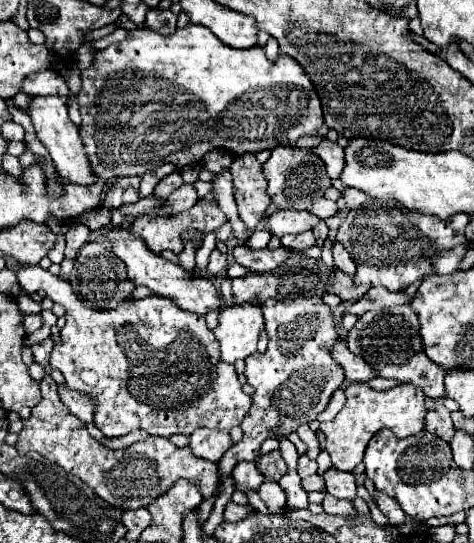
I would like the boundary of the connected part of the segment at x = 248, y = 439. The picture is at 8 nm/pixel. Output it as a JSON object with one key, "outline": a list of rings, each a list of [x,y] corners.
{"outline":[[[310,296],[294,300],[266,300],[262,304],[262,312],[268,332],[268,348],[264,354],[254,352],[246,358],[246,378],[254,388],[254,396],[252,408],[240,424],[240,428],[244,430],[244,438],[222,456],[218,464],[218,490],[196,508],[198,524],[204,524],[212,514],[214,502],[224,488],[224,480],[230,476],[232,468],[238,462],[252,462],[266,438],[278,434],[286,436],[300,424],[316,420],[316,416],[326,408],[332,392],[338,390],[344,382],[344,372],[330,356],[334,340],[340,338],[332,320],[330,306],[326,306],[318,296]]]}

